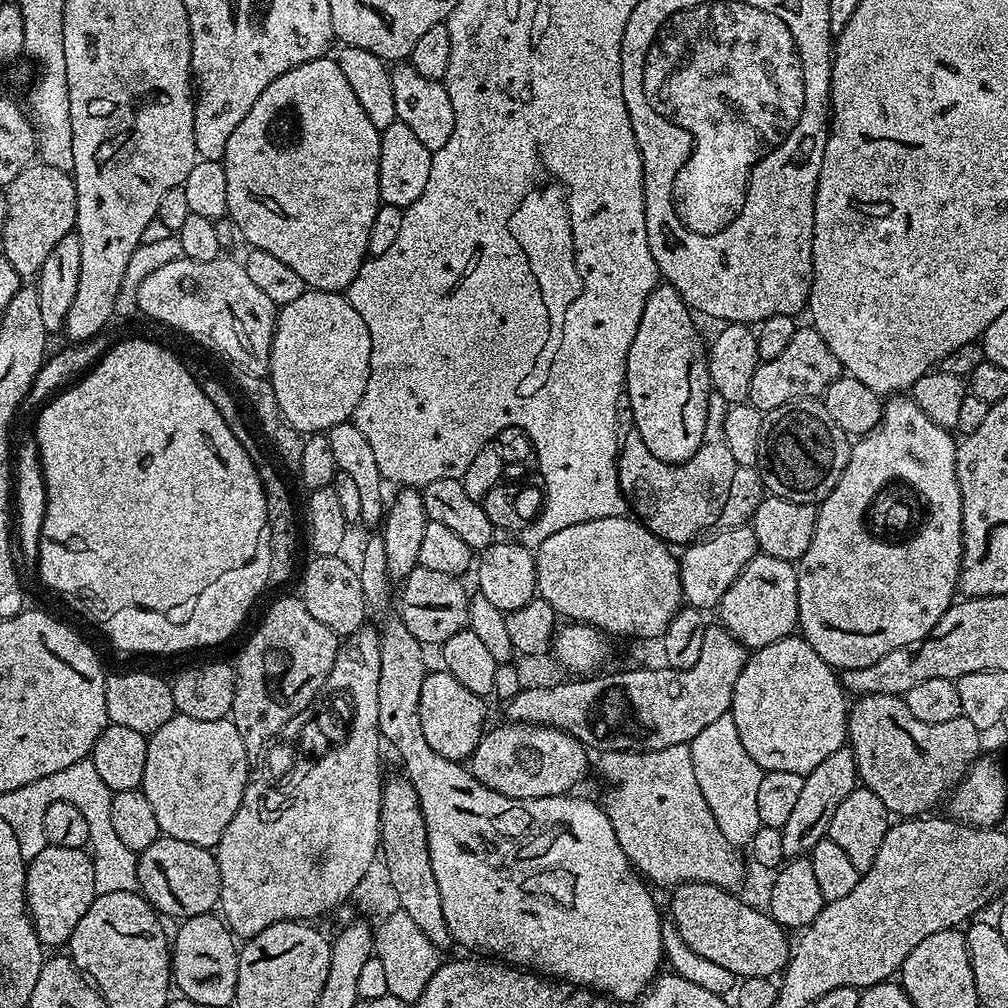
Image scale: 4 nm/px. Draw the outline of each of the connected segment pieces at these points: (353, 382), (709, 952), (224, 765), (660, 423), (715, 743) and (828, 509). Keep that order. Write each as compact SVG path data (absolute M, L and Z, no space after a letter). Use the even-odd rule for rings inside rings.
M306 290L294 298L294 302L279 309L276 332L272 335L268 376L272 382L274 398L278 398L278 406L290 426L305 434L324 434L329 428L351 421L366 390L369 374L370 330L366 330L362 314L354 310L347 295Z
M701 880L677 884L671 892L671 923L678 930L682 942L686 942L694 954L706 958L706 962L730 970L737 978L776 978L788 967L789 933L767 911L759 912L754 905L739 900L736 892L703 884Z
M179 714L172 716L166 726L148 737L146 774L142 785L144 797L154 810L154 818L158 818L161 833L194 846L215 849L216 843L222 838L222 830L230 826L230 818L234 818L242 802L242 794L250 783L248 760L250 754L246 746L242 746L242 738L231 719L203 720Z
M667 282L657 283L655 290L646 298L646 310L642 310L642 322L638 322L638 330L634 334L634 342L630 342L630 354L626 358L624 386L626 389L626 399L633 410L634 430L642 438L642 442L646 442L650 454L654 454L654 458L662 458L662 462L666 462L667 464L681 464L690 459L702 442L702 430L706 430L706 406L708 405L708 393L710 391L708 382L708 353L706 351L706 342L700 336L700 330L697 321L694 319L692 309L689 308L688 303L678 294L678 290L674 290Z
M729 714L710 722L695 736L690 747L698 787L702 789L702 798L706 798L706 806L710 806L710 814L714 814L714 822L718 822L722 838L733 846L751 845L754 834L762 827L758 818L758 786L765 771L746 754L734 718Z
M900 394L900 395L897 395L897 396L896 396L896 397L895 397L895 398L892 398L892 399L889 399L889 400L892 400L892 401L890 401L890 402L889 402L889 401L887 401L887 403L885 403L885 404L884 404L884 415L883 415L883 416L881 416L881 417L880 417L880 423L879 423L879 424L877 424L877 425L876 425L876 427L875 427L875 428L873 428L873 429L872 429L872 431L871 431L871 432L867 432L867 434L866 434L866 435L864 435L864 436L862 436L862 437L859 437L859 439L857 439L857 440L856 440L856 441L855 441L855 443L853 443L853 444L852 444L852 453L851 453L851 454L850 454L850 458L849 458L849 459L848 459L848 461L847 461L847 462L846 462L846 470L842 470L842 478L838 478L838 486L834 486L834 490L830 490L830 494L829 494L829 495L828 495L828 497L827 497L827 498L826 498L826 499L824 499L824 500L822 500L822 501L819 501L819 504L818 504L818 515L817 515L817 518L816 518L816 529L815 529L815 530L814 530L814 538L810 538L810 546L809 546L809 547L808 547L808 549L807 549L807 550L806 550L806 554L802 554L802 558L801 558L801 559L800 559L800 561L799 561L799 562L798 562L798 563L797 563L797 564L796 564L796 577L797 577L797 578L798 578L798 618L799 618L799 619L800 619L800 623L799 623L799 625L798 625L798 628L799 628L799 631L800 631L800 632L801 632L801 633L802 633L802 635L803 635L803 638L804 638L804 640L805 640L805 641L806 641L806 643L807 643L807 644L809 644L809 645L810 645L810 646L814 646L814 650L818 650L818 654L819 654L819 655L820 655L820 657L821 657L821 658L822 658L822 659L824 659L824 660L825 660L825 661L826 661L826 663L828 663L828 664L831 664L831 665L832 665L832 667L833 667L833 668L835 668L835 669L837 669L837 670L843 670L843 669L845 669L845 668L857 668L857 667L858 667L858 666L870 666L870 662L878 662L878 658L882 658L882 654L890 654L890 650L898 650L898 646L906 646L906 645L907 645L907 644L909 644L909 643L910 643L910 642L918 642L918 641L919 641L919 640L924 640L924 639L926 639L926 637L927 637L927 636L930 636L930 635L932 635L932 631L933 631L933 630L934 630L934 626L935 626L935 625L936 625L936 624L937 624L937 622L938 622L938 621L940 621L940 619L941 619L941 618L942 618L942 614L946 614L946 610L947 610L947 609L948 609L948 607L950 607L950 606L951 606L951 605L952 605L952 603L954 603L954 601L955 601L955 600L956 600L956 599L957 599L957 596L958 596L958 585L959 585L959 582L960 582L960 570L961 570L961 567L962 567L962 550L963 550L963 549L964 549L964 547L963 547L963 546L962 546L962 538L963 538L963 537L964 537L964 535L963 535L963 534L962 534L962 494L961 494L961 493L960 493L960 487L959 487L959 486L958 486L958 474L957 474L957 473L956 473L956 446L957 446L957 443L958 443L958 440L957 440L957 437L956 437L956 436L955 436L955 435L953 435L953 433L952 433L952 432L951 432L951 431L949 431L949 429L946 429L946 428L943 428L943 427L942 427L942 426L938 426L938 422L934 422L934 421L933 421L933 420L932 420L932 419L931 419L931 418L930 418L930 417L929 417L929 416L927 416L927 414L925 414L925 413L924 413L924 411L922 411L922 409L921 409L921 408L919 408L919 406L917 406L917 405L916 405L916 404L915 404L915 403L914 403L914 402L913 402L913 400L912 400L912 399L911 399L911 398L909 398L909 397L908 397L908 396L907 396L907 395L904 395L904 394ZM893 482L903 482L903 483L904 483L904 484L905 484L905 485L907 485L907 487L909 487L909 488L911 488L911 489L912 489L912 491L913 491L913 492L915 492L915 493L916 493L916 495L917 495L917 497L919 497L919 499L920 499L920 500L921 500L921 501L923 501L923 503L924 503L924 500L925 500L925 502L926 502L926 503L928 503L928 517L926 517L926 518L925 518L925 520L924 520L924 525L922 525L922 524L923 524L923 520L922 520L922 523L921 523L921 524L920 524L920 525L919 525L919 528L920 528L920 527L921 527L921 528L920 528L920 533L918 533L918 532L919 532L919 528L918 528L918 531L917 531L917 532L916 532L916 533L915 533L915 535L913 535L913 536L912 536L912 537L911 537L911 538L908 538L908 539L912 539L912 538L913 538L913 540L908 540L908 539L905 539L905 540L904 540L904 541L903 541L903 542L889 542L889 541L888 541L888 540L887 540L887 539L884 539L884 538L877 538L877 537L875 537L875 536L873 536L873 535L872 535L872 533L871 533L871 531L870 531L870 529L869 529L869 527L868 527L868 525L867 525L867 523L866 523L866 517L867 517L867 514L868 514L868 507L869 507L869 506L870 506L870 505L871 505L871 504L872 504L872 499L874 499L874 498L875 498L875 497L876 497L876 495L877 495L877 494L878 494L878 493L880 493L880 492L881 492L881 491L882 491L882 490L883 490L883 488L887 488L887 487L888 487L888 485L889 485L889 484L891 484L891 483L893 483Z

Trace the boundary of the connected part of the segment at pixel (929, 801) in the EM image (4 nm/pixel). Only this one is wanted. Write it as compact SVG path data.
M890 694L862 696L855 703L848 710L847 743L856 759L859 783L878 794L889 813L896 815L897 812L897 817L920 818L931 813L935 809L932 807L955 789L972 763L981 755L982 734L976 729L974 722L970 722L964 715L950 718L950 722L921 722L914 718L914 714L910 714L910 706L906 706L902 696Z

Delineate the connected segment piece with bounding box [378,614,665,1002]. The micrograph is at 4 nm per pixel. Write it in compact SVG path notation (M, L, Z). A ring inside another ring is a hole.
M392 614L384 620L384 625L379 625L378 628L380 634L380 653L382 654L382 666L380 667L380 677L378 678L378 726L380 727L380 735L385 741L388 740L396 747L396 752L400 755L400 760L404 763L403 775L409 780L414 786L414 790L418 794L420 799L420 809L422 810L422 818L426 822L426 834L428 835L428 849L430 850L430 866L434 866L434 879L438 881L438 894L442 894L442 914L446 914L446 926L450 930L453 941L457 945L461 944L464 948L473 948L473 953L476 954L488 954L484 952L493 952L493 957L499 958L505 965L515 966L521 970L527 970L529 972L537 973L545 978L551 978L557 982L563 982L566 984L575 984L581 988L591 990L596 994L603 994L605 997L621 1002L632 1002L639 1001L640 997L648 991L648 985L656 979L658 973L661 971L660 960L665 959L664 955L664 943L662 942L662 930L660 925L662 923L662 917L660 912L656 909L656 900L652 897L653 889L649 887L647 883L642 879L639 872L633 868L630 861L626 858L626 854L622 850L622 846L618 846L618 834L614 834L614 826L610 826L610 818L608 817L607 811L603 807L600 808L592 800L583 800L580 796L572 796L576 794L565 794L563 796L547 796L546 798L506 798L506 794L498 794L494 790L490 790L486 786L482 786L482 782L478 782L478 778L474 778L471 771L463 763L455 760L447 760L442 758L442 754L434 754L434 750L430 750L430 746L426 742L426 734L422 734L422 718L420 717L420 695L422 694L422 680L426 675L426 667L424 668L424 652L426 652L425 645L418 642L418 638L414 638L414 634L410 634L410 630L406 630L406 626L400 621L399 615Z

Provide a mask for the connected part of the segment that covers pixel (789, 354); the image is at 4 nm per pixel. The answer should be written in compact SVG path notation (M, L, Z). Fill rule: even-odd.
M800 326L797 327L794 338L790 338L790 346L786 346L786 350L778 354L778 358L765 360L756 367L754 378L750 378L747 403L766 413L787 404L793 398L820 398L841 374L838 358L834 358L822 334L818 334L811 326Z

